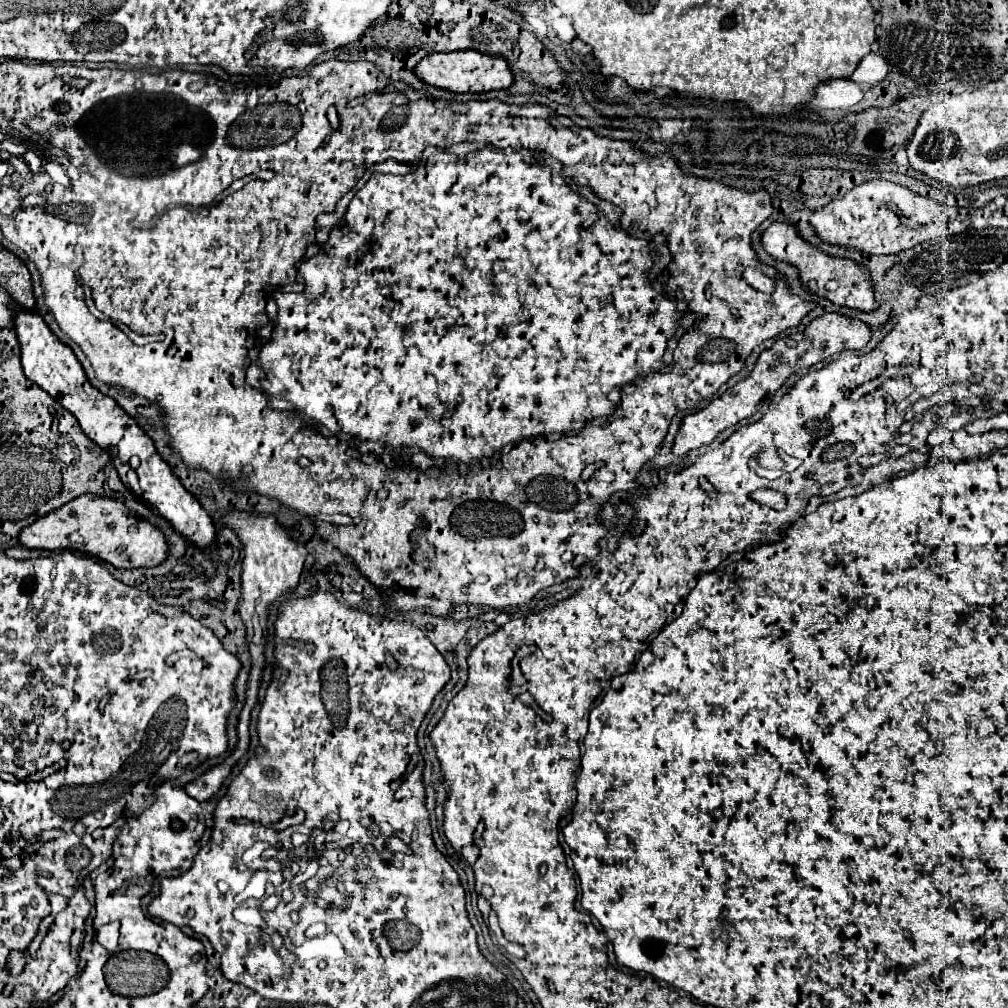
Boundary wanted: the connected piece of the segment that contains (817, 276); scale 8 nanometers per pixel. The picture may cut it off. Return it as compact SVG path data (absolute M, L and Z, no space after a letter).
M787 221L773 223L763 233L763 245L765 245L765 251L771 253L775 259L781 259L781 261L785 259L785 261L793 263L795 267L799 267L803 287L809 289L811 293L825 297L835 305L847 305L847 307L855 307L861 311L875 311L879 307L879 303L875 299L875 291L873 291L873 287L875 287L873 277L863 263L823 253L821 249L817 249L809 241L805 241L793 223L787 223Z

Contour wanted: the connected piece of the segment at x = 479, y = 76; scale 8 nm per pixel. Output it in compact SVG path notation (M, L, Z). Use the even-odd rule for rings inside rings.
M475 49L467 51L453 51L453 53L433 53L431 57L425 57L415 73L427 83L435 87L449 89L453 93L485 93L493 89L509 89L515 81L513 71L505 57L501 55L487 55Z

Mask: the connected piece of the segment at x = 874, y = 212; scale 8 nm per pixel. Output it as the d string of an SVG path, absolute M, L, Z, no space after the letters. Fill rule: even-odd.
M871 179L857 187L853 187L841 199L833 199L823 209L817 209L811 217L811 225L815 227L817 235L829 243L837 243L843 247L855 247L863 253L897 253L909 249L921 241L917 239L901 239L903 223L905 227L913 227L911 214L917 213L919 195L909 191L899 183L891 183L885 179ZM903 217L909 217L903 221Z

